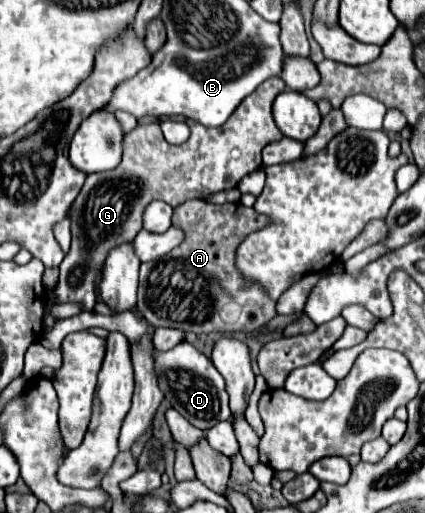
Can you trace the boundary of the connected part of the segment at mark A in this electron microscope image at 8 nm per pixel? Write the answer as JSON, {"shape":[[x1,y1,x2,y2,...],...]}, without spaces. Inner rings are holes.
{"shape":[[202,199,184,201,174,209,172,225,184,231,184,241,174,247,166,259,150,261,140,265,140,287,138,287,138,311,154,325,154,327,174,327,182,329,184,333,212,333,212,331,256,331,262,325,266,325,272,317,276,317,274,301,262,291,258,283,246,281,234,265,236,247,246,239,248,233,254,233,268,225,268,219,260,213,256,213,252,207,246,207,242,203,224,203,224,205,212,205],[158,267,158,283,152,281,152,273]]}

